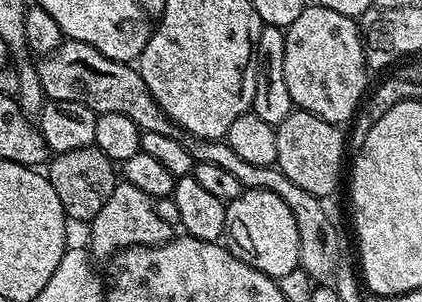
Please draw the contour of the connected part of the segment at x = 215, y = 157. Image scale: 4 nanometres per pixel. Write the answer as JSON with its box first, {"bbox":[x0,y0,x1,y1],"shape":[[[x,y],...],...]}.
{"bbox":[37,40,340,280],"shape":[[[65,40],[56,50],[42,55],[37,62],[41,76],[41,88],[52,102],[72,102],[85,104],[85,108],[95,111],[96,115],[105,112],[121,112],[121,116],[129,116],[133,124],[139,126],[142,132],[158,132],[160,136],[173,136],[173,140],[182,142],[183,146],[193,156],[196,162],[218,164],[241,180],[243,187],[249,190],[268,190],[277,192],[285,204],[289,204],[289,212],[293,212],[293,220],[297,220],[297,236],[301,240],[299,249],[299,265],[313,280],[327,280],[334,275],[336,266],[340,265],[339,234],[327,215],[327,210],[320,199],[315,198],[305,188],[297,188],[289,176],[285,176],[275,166],[248,164],[229,148],[226,140],[214,138],[194,138],[185,133],[174,120],[157,104],[153,92],[145,84],[134,65],[117,60],[109,60],[97,48],[89,44],[81,44]]]}

